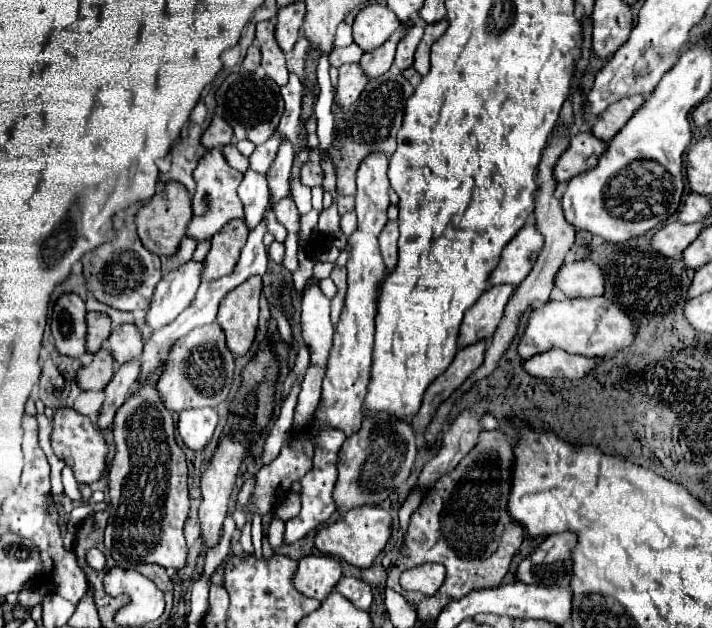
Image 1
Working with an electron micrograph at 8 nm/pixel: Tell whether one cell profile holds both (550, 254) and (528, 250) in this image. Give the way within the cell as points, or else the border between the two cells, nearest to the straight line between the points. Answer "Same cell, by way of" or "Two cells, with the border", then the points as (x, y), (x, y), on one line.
Two cells, with the border (524, 278), (534, 267), (536, 258), (543, 248), (543, 236), (537, 231), (535, 224)

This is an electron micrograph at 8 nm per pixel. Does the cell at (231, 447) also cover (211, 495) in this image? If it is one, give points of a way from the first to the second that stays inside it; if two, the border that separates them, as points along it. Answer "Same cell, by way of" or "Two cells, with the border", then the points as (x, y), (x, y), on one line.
Same cell, by way of (215, 486)

